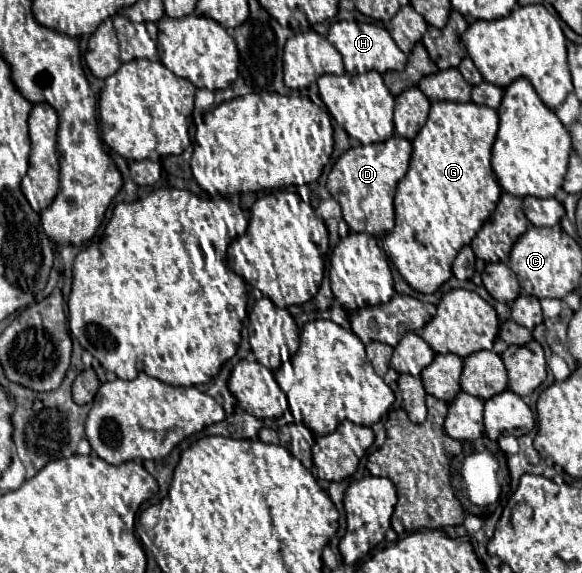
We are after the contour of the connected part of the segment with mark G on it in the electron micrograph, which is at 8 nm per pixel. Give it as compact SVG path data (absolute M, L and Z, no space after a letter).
M439 101L431 105L429 119L413 139L413 155L407 175L399 181L395 193L395 229L383 237L383 249L393 261L401 277L419 293L435 293L449 281L451 263L459 249L469 245L481 225L491 217L501 197L501 187L491 169L491 147L499 129L497 111L477 103L451 103Z

